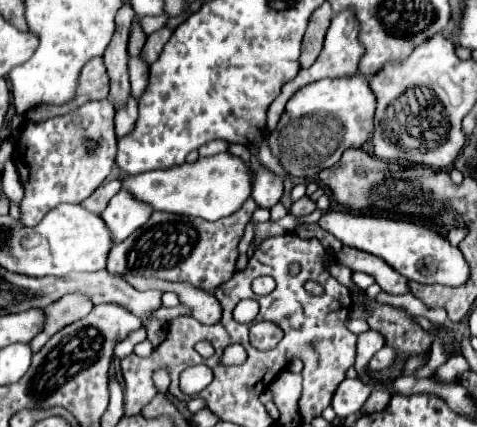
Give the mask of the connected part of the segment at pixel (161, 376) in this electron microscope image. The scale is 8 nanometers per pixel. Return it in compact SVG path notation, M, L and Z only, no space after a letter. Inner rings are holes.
M157 370L155 374L153 374L153 382L155 382L155 386L159 392L167 392L167 388L170 385L170 377L167 374L167 370Z

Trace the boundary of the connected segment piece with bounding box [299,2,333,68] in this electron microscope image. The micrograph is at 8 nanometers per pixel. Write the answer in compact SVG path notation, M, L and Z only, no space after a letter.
M323 2L309 18L309 26L305 30L305 36L303 36L303 46L301 46L301 68L309 68L315 58L319 56L321 52L321 46L323 46L323 38L325 38L325 32L329 28L329 22L333 18L333 12L331 12L331 6L327 2Z

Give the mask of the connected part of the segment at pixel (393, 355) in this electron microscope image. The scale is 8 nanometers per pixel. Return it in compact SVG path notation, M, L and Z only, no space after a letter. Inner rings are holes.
M383 346L383 348L371 358L369 368L375 370L375 372L381 372L383 368L385 368L385 370L393 368L395 362L397 362L397 352L395 352L391 346Z

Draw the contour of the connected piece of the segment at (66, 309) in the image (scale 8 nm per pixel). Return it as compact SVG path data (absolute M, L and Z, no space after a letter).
M75 292L75 294L67 294L63 298L59 298L55 304L49 304L45 308L47 312L47 328L43 328L41 336L37 336L35 340L31 340L31 352L37 354L43 344L47 344L47 340L59 332L61 328L65 328L67 324L75 322L75 320L81 320L83 316L87 316L93 308L93 302L89 300L89 296L81 294L81 292Z

